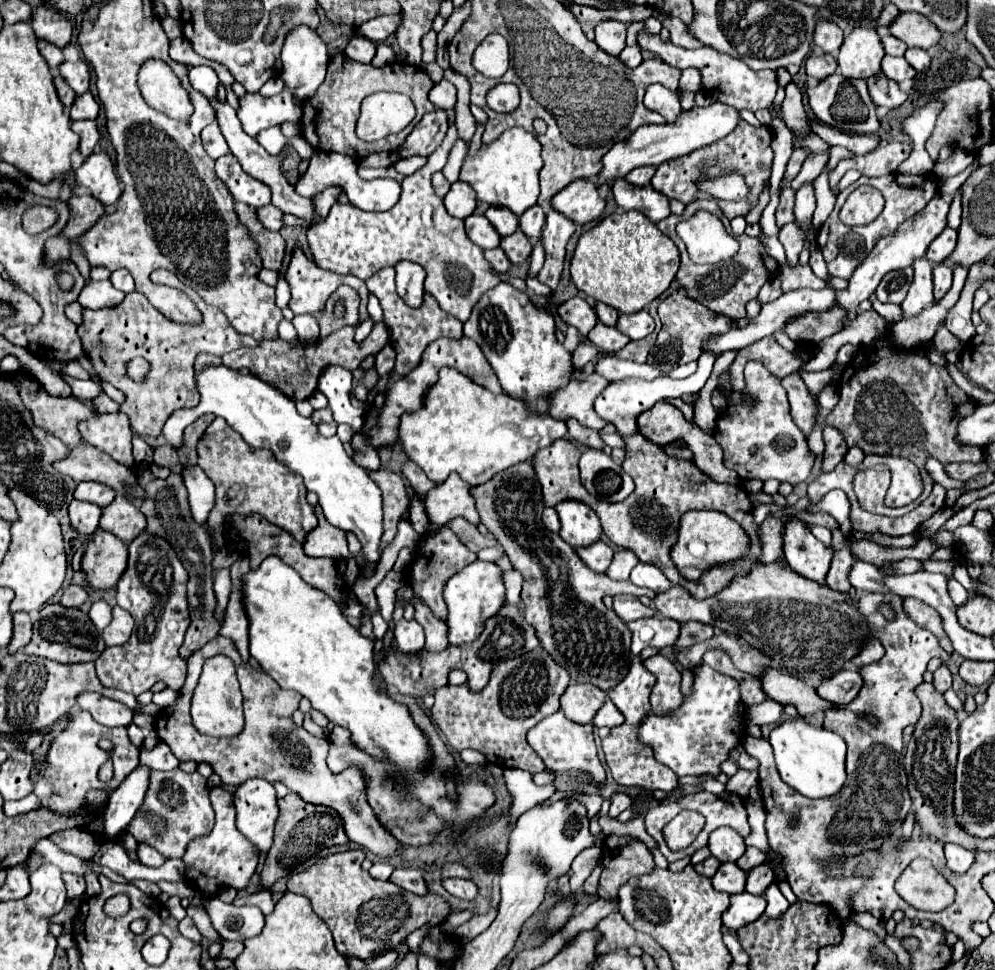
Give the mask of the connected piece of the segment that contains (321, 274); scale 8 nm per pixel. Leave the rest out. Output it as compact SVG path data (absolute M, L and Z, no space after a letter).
M296 244L286 270L286 280L292 288L290 310L294 314L316 314L324 308L330 292L344 284L348 276L318 268L310 258L304 256L300 244Z

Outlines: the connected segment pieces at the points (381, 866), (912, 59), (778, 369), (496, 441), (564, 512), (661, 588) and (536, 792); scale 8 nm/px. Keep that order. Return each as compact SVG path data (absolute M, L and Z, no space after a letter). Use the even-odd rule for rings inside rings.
M376 862L372 868L370 868L370 874L374 876L374 878L378 878L378 880L388 880L390 878L390 874L392 874L392 864L388 864L388 862Z
M908 48L904 58L918 72L924 72L930 66L930 54L924 52L924 50L920 50L920 48Z
M766 336L754 344L750 344L750 348L742 348L736 356L736 360L730 366L732 372L732 384L734 390L740 390L744 386L742 382L742 368L748 360L760 360L772 374L778 374L780 378L788 376L790 372L800 370L806 362L802 362L800 356L796 356L794 352L784 350L782 346L778 346L776 340L772 340L772 336Z
M442 368L438 382L426 390L422 398L422 408L414 412L404 412L400 418L400 446L404 454L408 456L408 460L414 460L414 464L418 464L424 470L424 474L436 484L446 482L450 472L458 472L462 480L466 480L466 484L470 486L484 484L496 472L522 460L530 460L536 454L536 450L550 446L558 438L564 438L566 432L566 422L554 420L548 414L530 414L524 402L508 394L494 394L454 368Z
M564 500L556 504L556 512L560 516L560 536L574 548L588 546L602 536L600 520L596 512L578 500Z
M638 564L634 570L632 570L632 582L636 586L644 586L644 588L650 588L654 592L666 592L670 588L670 580L666 580L666 576L662 576L662 570L654 568L652 564Z
M505 769L503 776L508 794L512 796L512 804L508 808L508 828L512 832L514 822L520 818L520 814L530 810L538 802L550 798L556 792L556 788L554 784L536 786L532 782L532 774L520 769Z

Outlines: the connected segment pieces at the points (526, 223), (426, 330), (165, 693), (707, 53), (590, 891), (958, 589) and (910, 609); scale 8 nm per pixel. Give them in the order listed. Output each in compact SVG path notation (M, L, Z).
M536 204L536 206L528 208L528 210L520 216L520 230L522 230L532 242L536 242L536 240L540 238L540 232L542 232L544 218L546 218L546 214L544 214L542 206Z
M382 268L378 270L372 278L366 280L366 286L370 292L374 292L380 300L380 306L384 310L384 320L390 328L390 342L394 340L394 348L396 348L396 366L394 372L398 372L400 376L408 376L422 360L424 350L428 348L430 342L440 337L449 337L459 340L463 336L463 323L458 319L442 312L442 308L438 308L438 302L434 300L434 296L430 296L430 292L424 292L424 300L418 308L410 308L396 292L396 284L394 284L394 268Z
M166 688L161 692L155 693L152 698L152 702L157 704L160 708L164 709L168 706L172 706L179 696L178 691L174 691L171 688Z
M642 32L638 36L638 46L644 48L644 50L650 50L654 52L656 56L660 56L666 64L674 66L674 68L698 68L700 74L702 74L702 90L718 100L718 102L724 102L724 104L730 104L734 108L746 108L746 110L760 110L760 108L766 108L770 110L772 106L772 100L774 100L774 94L778 90L778 82L776 82L776 70L760 70L760 72L754 72L750 70L742 60L736 60L732 56L726 56L726 54L718 54L716 50L710 50L710 48L698 48L698 50L682 50L678 46L674 46L672 42L662 42L660 36L650 36L646 32Z
M596 866L596 868L594 868L594 872L592 872L592 874L586 878L586 882L584 882L584 892L586 892L588 896L592 896L592 898L596 898L596 886L598 886L600 872L602 872L602 868L600 868L600 866Z
M948 580L948 592L950 592L950 598L956 606L960 606L968 600L968 592L956 580Z
M904 598L904 612L906 612L906 616L910 616L910 620L918 622L918 626L930 630L930 632L940 640L940 646L942 646L948 654L954 652L954 648L952 648L948 636L946 636L944 630L942 630L940 616L934 612L934 608L930 608L928 604L922 604L920 600Z

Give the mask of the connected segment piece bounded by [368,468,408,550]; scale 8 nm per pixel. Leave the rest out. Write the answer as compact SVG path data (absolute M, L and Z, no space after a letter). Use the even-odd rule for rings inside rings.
M384 468L368 470L368 476L378 484L378 488L384 494L384 534L382 534L382 550L384 550L396 536L400 516L408 510L408 488L402 476Z

